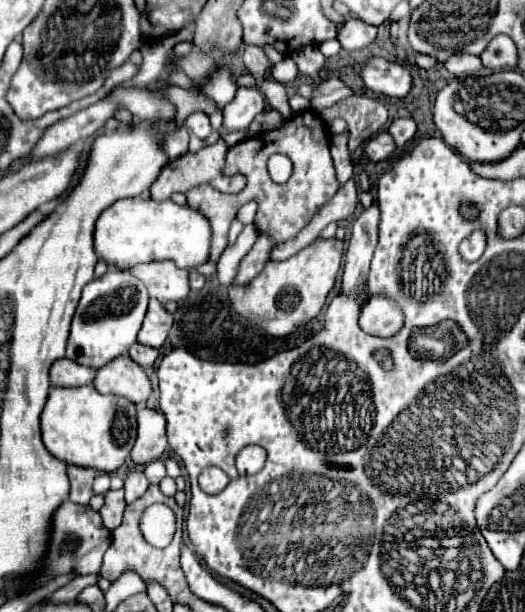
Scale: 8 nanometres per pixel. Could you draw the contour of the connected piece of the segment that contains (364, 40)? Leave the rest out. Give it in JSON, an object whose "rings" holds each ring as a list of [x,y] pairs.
{"rings":[[[346,18],[338,30],[338,36],[336,40],[340,42],[340,46],[344,50],[358,50],[358,48],[364,48],[368,46],[372,40],[376,38],[376,26],[372,24],[366,24],[364,20],[360,18]]]}

